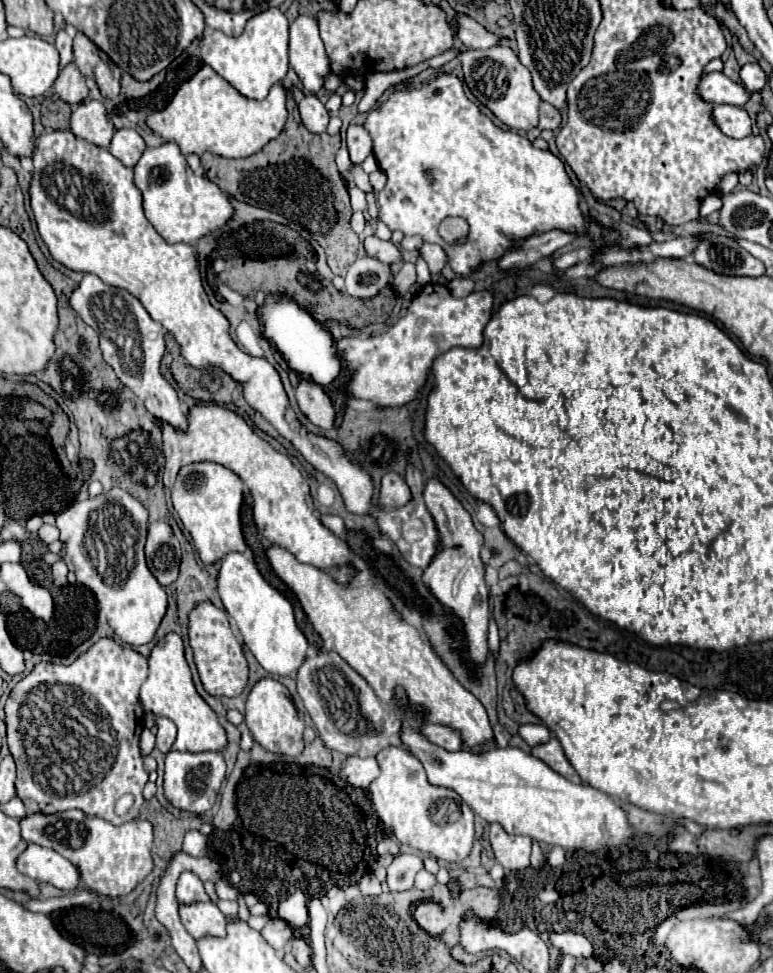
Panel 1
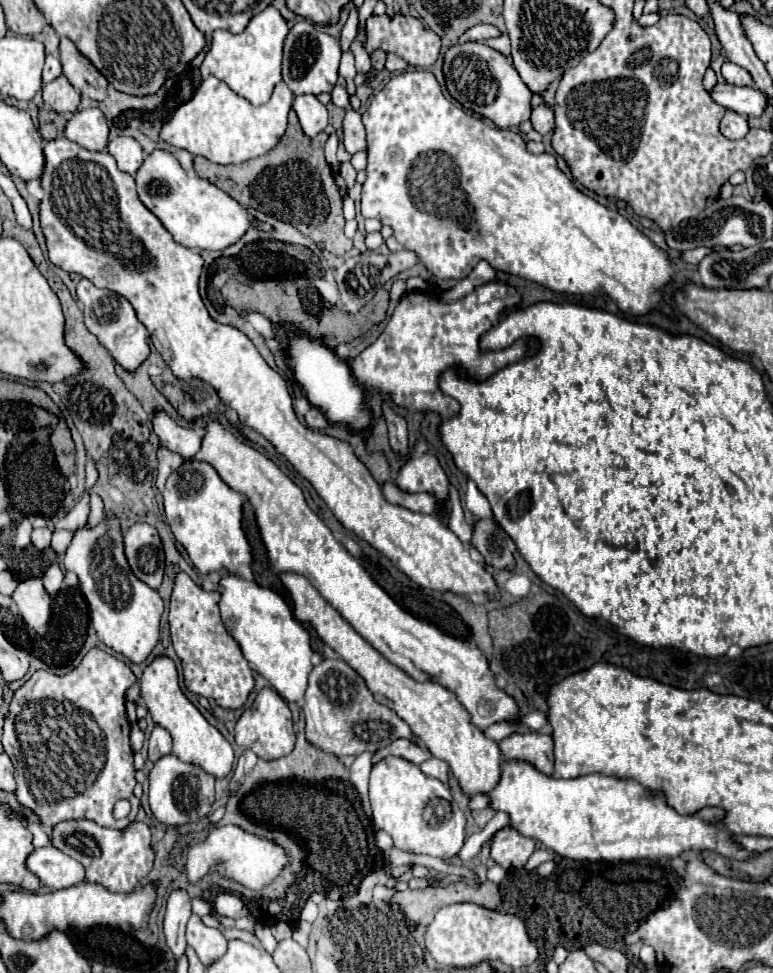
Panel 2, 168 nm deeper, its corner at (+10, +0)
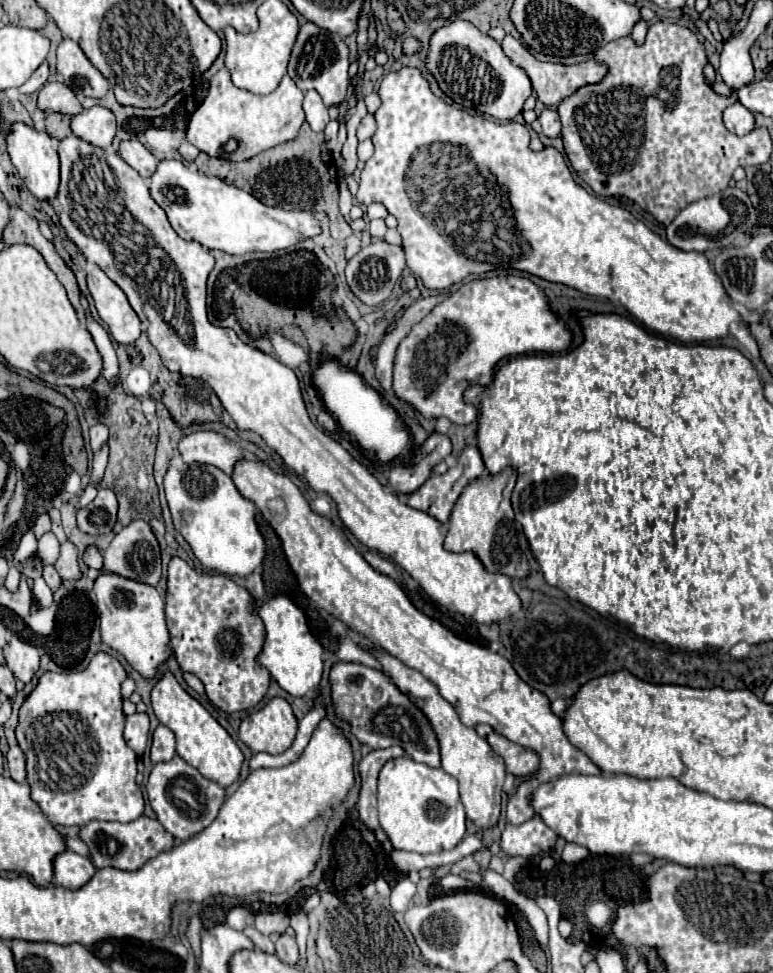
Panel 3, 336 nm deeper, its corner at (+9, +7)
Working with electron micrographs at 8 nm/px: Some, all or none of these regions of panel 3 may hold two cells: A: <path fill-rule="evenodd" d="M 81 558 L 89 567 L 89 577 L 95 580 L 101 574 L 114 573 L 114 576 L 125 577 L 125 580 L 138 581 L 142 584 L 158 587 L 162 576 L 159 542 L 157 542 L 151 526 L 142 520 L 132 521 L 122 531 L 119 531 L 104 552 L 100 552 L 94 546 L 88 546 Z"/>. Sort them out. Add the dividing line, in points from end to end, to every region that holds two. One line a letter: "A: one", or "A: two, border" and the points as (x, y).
A: two, border (102, 552), (101, 566), (99, 568), (89, 568)

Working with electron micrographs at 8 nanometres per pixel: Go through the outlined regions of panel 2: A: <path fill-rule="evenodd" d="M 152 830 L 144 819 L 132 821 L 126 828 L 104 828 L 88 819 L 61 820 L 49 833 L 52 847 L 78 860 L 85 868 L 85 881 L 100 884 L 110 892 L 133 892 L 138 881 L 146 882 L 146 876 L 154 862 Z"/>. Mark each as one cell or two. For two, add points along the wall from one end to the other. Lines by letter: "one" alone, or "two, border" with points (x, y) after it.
A: one

